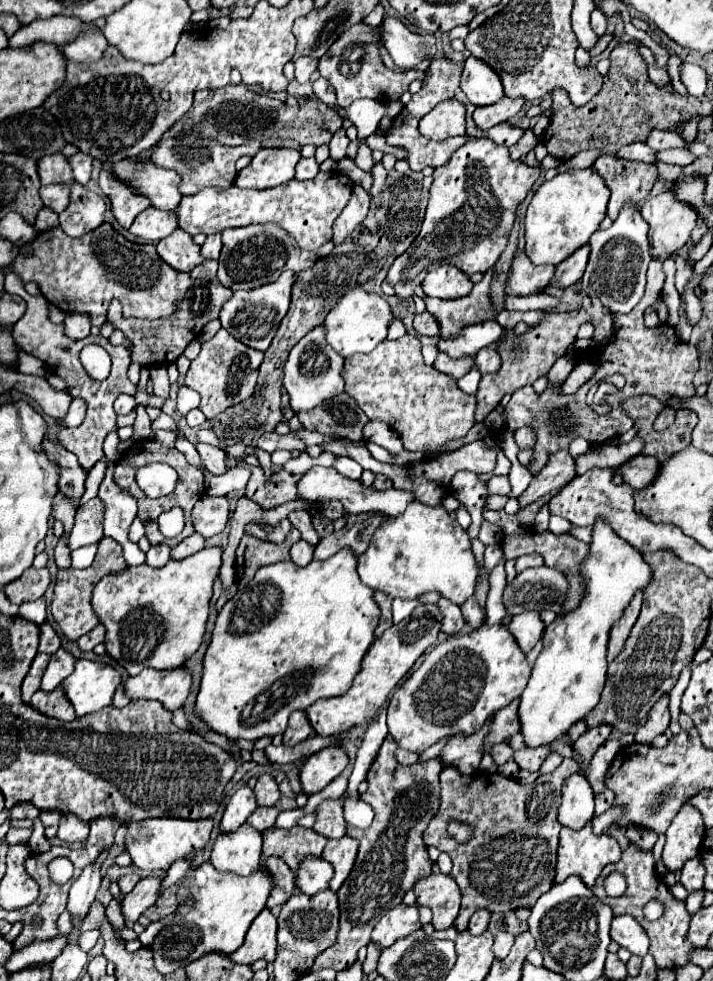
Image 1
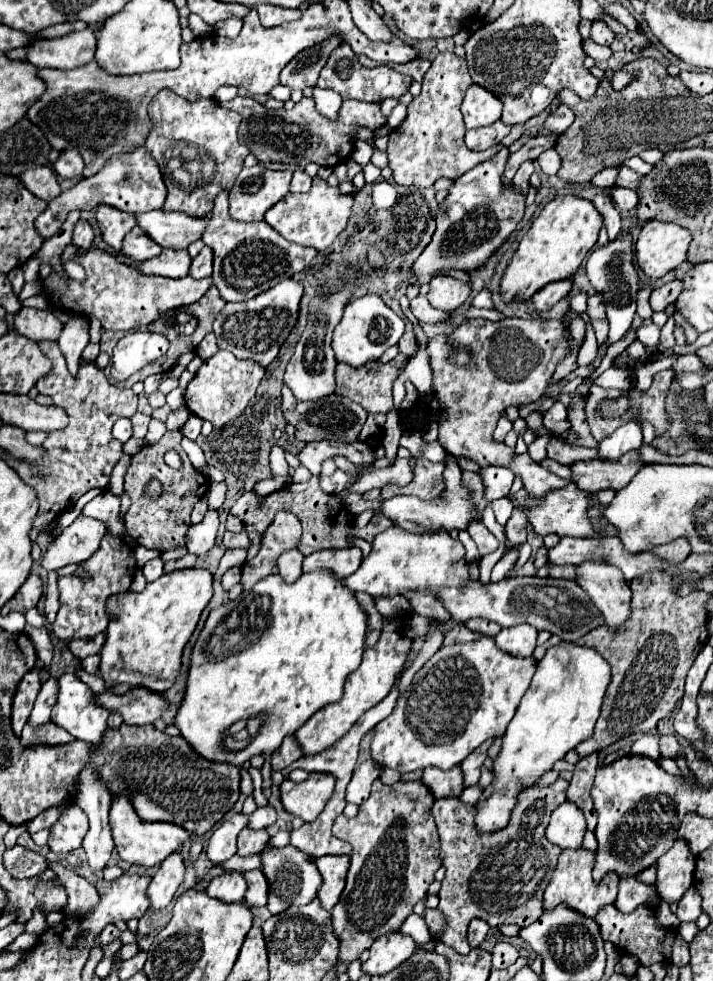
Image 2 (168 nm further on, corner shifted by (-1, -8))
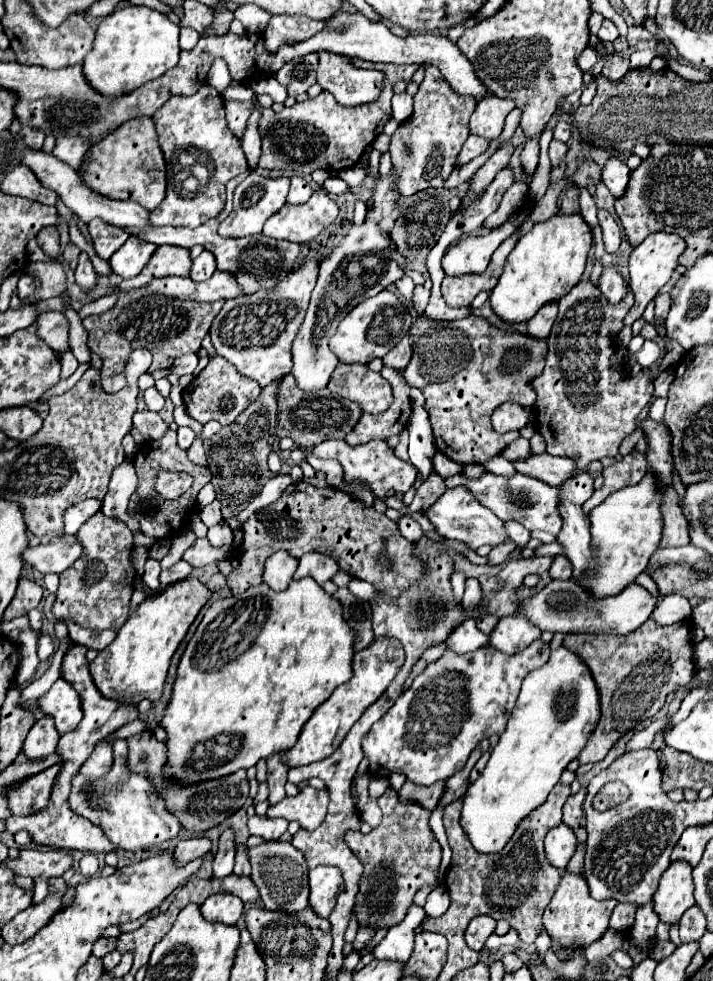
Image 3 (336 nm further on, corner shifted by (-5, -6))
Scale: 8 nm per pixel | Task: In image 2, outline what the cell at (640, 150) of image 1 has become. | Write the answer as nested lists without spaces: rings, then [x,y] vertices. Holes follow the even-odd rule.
[[[606,168],[606,170],[598,172],[598,174],[590,180],[590,184],[592,184],[592,186],[600,186],[600,188],[610,188],[610,186],[614,186],[616,176],[618,176],[618,168]]]

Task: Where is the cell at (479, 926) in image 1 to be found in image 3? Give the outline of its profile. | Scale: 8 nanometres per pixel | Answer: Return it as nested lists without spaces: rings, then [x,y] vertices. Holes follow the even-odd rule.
[[[476,916],[468,928],[466,928],[466,944],[470,948],[474,948],[476,952],[482,950],[482,946],[486,944],[488,936],[494,932],[496,928],[496,920],[490,916]]]

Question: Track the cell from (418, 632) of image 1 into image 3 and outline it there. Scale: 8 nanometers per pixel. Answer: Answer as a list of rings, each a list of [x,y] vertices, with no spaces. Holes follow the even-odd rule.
[[[376,638],[368,648],[360,650],[354,654],[354,676],[338,686],[334,690],[334,694],[326,700],[326,704],[320,704],[314,710],[314,716],[310,718],[310,724],[306,724],[306,728],[302,728],[302,736],[298,738],[298,742],[294,744],[294,748],[290,748],[284,756],[284,762],[288,766],[304,766],[304,764],[312,764],[318,760],[328,758],[336,746],[344,740],[344,736],[348,734],[348,730],[352,728],[352,724],[364,714],[364,710],[374,704],[390,686],[390,682],[394,680],[396,672],[400,670],[400,666],[404,664],[404,648],[396,638]],[[338,730],[340,730],[340,740],[338,740]]]

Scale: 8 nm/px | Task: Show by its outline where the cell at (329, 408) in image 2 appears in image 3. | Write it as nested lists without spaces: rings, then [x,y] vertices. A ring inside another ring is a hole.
[[[286,374],[278,388],[278,426],[276,434],[280,438],[290,436],[296,446],[300,448],[314,448],[314,444],[320,444],[328,438],[346,438],[358,420],[362,418],[362,408],[342,396],[330,394],[326,388],[322,392],[302,392],[296,386],[296,380],[292,374]]]

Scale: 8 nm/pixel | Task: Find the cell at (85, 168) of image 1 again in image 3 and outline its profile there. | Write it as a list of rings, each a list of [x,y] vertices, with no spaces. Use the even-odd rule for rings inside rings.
[[[76,136],[76,138],[58,138],[56,140],[56,148],[54,148],[54,156],[66,164],[70,164],[72,168],[80,170],[82,164],[82,156],[88,150],[88,144]]]

